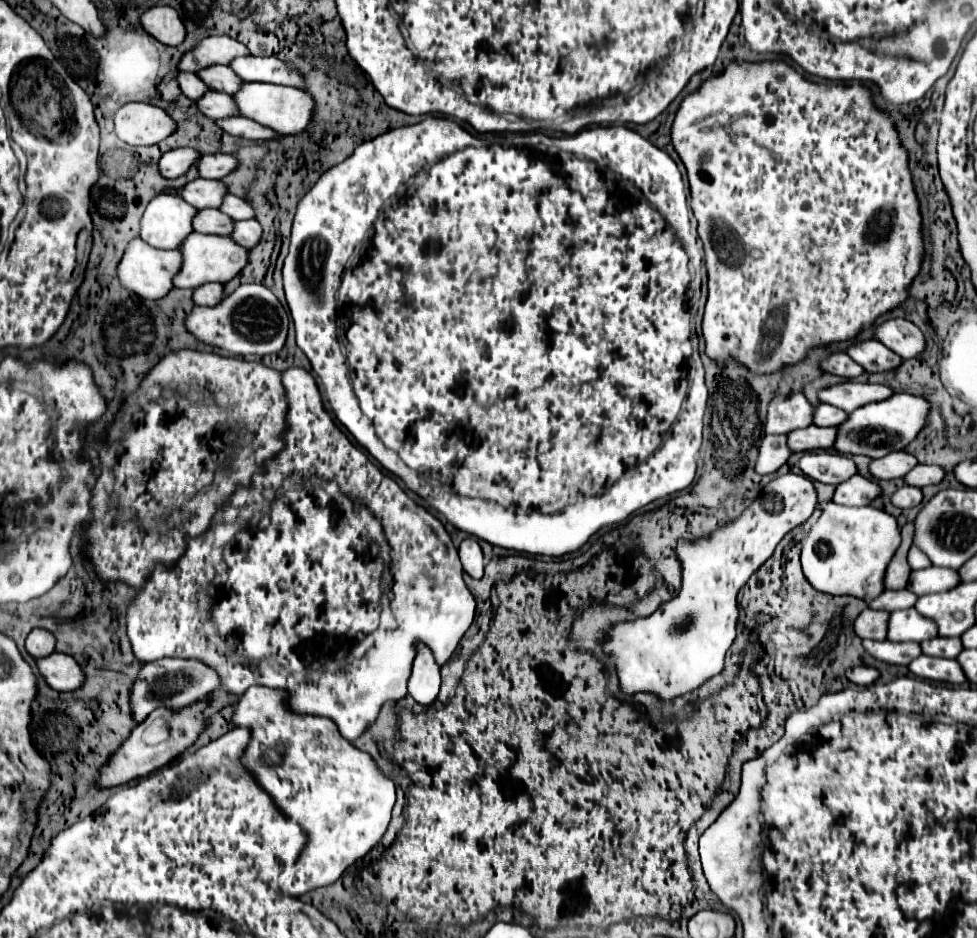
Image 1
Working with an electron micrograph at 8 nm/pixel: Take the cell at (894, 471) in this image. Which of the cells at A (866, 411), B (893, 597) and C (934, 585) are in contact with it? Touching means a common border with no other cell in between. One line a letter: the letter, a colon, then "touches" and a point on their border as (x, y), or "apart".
A: touches (888, 453)
B: apart
C: apart

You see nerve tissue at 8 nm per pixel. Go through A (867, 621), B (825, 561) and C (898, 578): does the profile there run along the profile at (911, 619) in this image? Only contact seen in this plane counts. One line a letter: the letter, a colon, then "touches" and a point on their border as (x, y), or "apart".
A: touches (887, 625)
B: apart
C: apart

